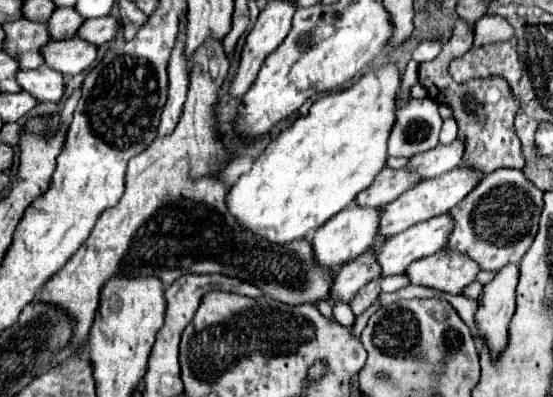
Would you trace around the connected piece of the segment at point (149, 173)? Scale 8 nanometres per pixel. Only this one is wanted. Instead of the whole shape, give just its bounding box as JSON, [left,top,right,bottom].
[40,38,332,352]

